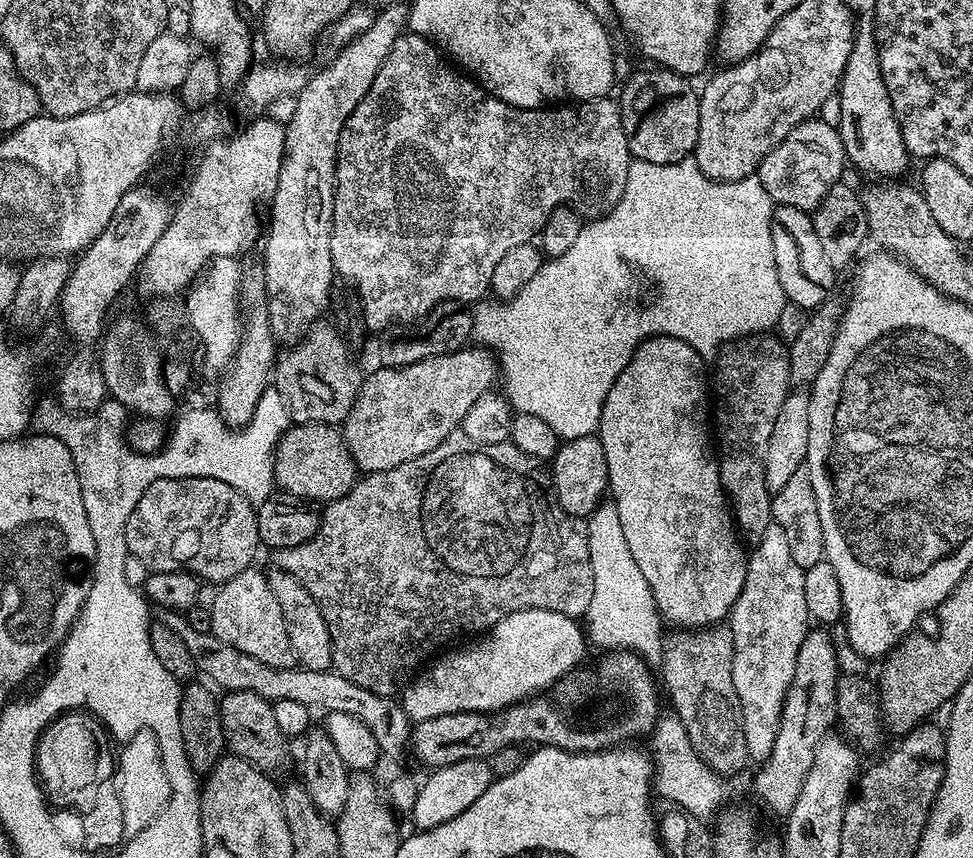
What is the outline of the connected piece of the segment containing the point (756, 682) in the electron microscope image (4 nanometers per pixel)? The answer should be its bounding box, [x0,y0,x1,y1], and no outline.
[730,524,810,762]

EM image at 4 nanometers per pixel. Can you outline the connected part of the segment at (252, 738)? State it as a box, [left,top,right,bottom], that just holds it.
[220,692,289,774]

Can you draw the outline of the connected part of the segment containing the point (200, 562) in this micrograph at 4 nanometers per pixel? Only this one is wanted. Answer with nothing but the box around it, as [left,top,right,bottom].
[126,478,261,586]

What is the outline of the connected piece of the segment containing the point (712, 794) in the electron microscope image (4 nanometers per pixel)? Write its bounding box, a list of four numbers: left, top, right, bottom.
[652,717,726,820]

